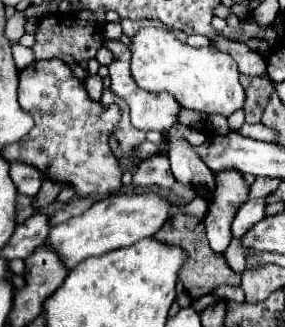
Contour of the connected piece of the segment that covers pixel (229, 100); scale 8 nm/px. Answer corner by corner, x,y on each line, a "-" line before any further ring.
142,27
130,39
130,73
136,85
150,93
166,91
184,109
192,109
204,115
220,113
232,115
244,105
244,89
238,81
240,73
232,57
216,47
190,47
174,37
172,31
162,27

